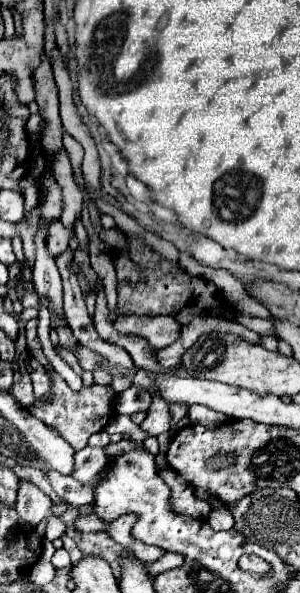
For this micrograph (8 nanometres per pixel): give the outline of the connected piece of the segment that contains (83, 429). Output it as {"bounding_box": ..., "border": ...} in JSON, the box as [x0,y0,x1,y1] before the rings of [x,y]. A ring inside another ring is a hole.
{"bounding_box":[27,368,117,450],"border":[[[45,368],[45,374],[51,378],[51,394],[35,400],[27,410],[33,416],[37,416],[43,424],[53,428],[63,440],[67,440],[73,450],[85,448],[89,436],[101,432],[107,426],[109,418],[113,416],[113,408],[115,408],[113,402],[117,394],[111,390],[111,386],[99,386],[97,382],[93,386],[83,386],[79,392],[73,392],[59,372]]]}

